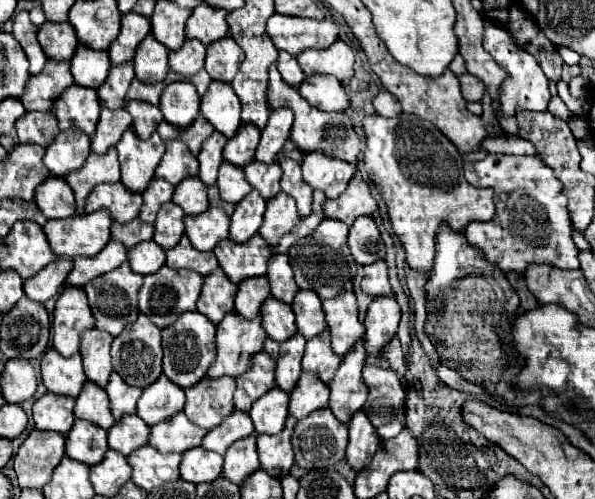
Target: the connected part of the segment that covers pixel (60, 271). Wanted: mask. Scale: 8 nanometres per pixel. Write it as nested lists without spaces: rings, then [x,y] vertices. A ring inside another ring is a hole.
[[[63,256],[55,258],[51,264],[47,264],[47,268],[43,268],[43,272],[37,272],[35,278],[23,282],[25,296],[39,304],[57,296],[61,292],[63,280],[69,276],[71,268],[73,268],[73,260],[67,260]]]

